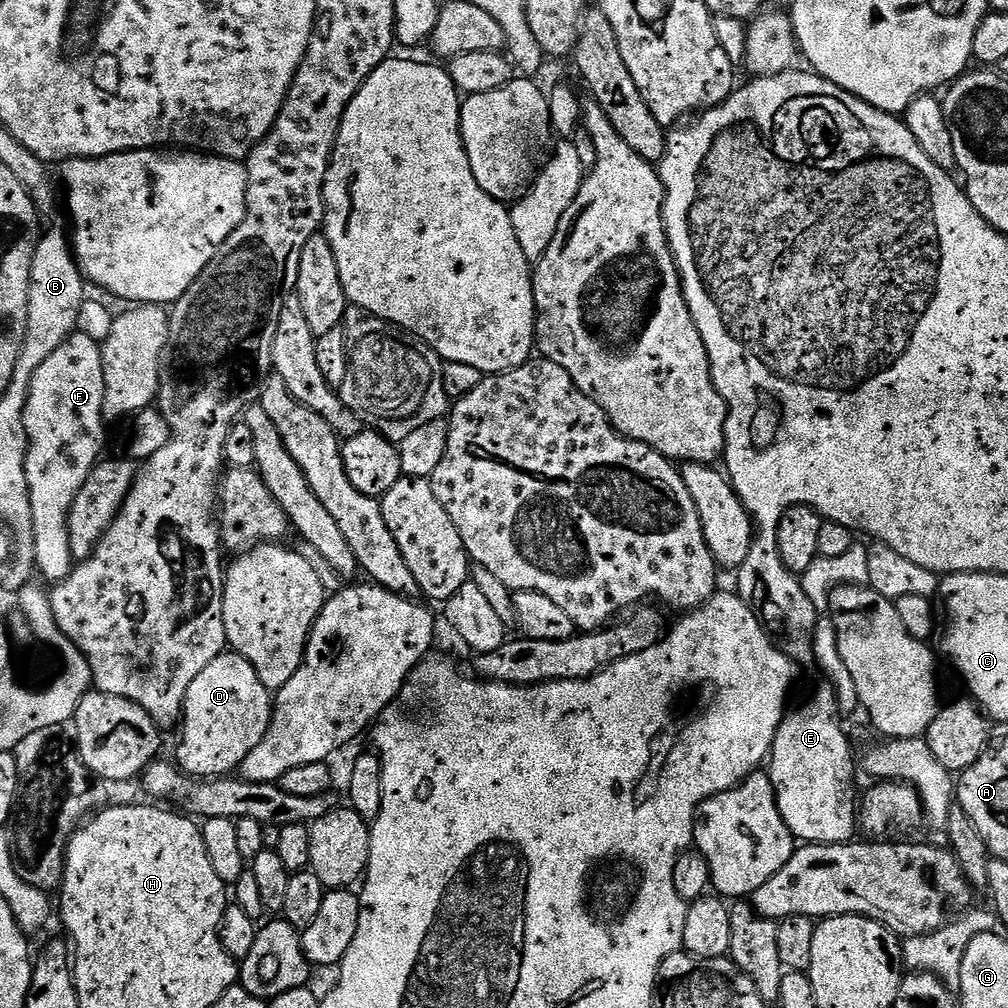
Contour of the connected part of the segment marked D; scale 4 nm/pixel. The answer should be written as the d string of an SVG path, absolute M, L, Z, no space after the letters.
M225 650L221 656L214 658L194 682L190 682L190 690L186 690L184 699L184 714L182 717L182 729L180 745L176 748L175 763L181 772L197 778L224 778L235 773L240 764L262 742L266 730L272 721L273 693L266 687L256 673L256 667L246 658L242 658L236 652Z

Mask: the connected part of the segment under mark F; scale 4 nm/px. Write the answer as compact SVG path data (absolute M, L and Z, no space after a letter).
M73 332L38 366L28 384L28 401L24 411L24 429L28 439L28 453L24 463L26 486L32 515L32 534L30 555L35 571L41 572L48 582L64 580L72 572L74 561L70 554L68 534L68 514L70 506L82 482L91 474L101 459L104 448L104 367L102 366L101 345L86 334Z

